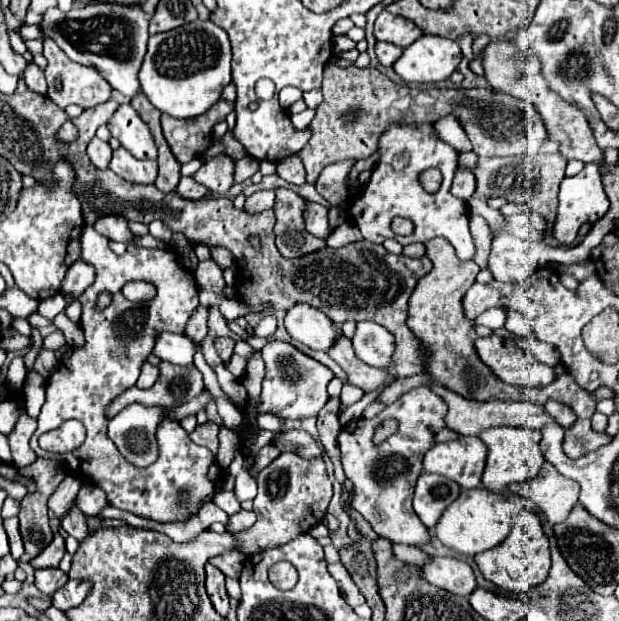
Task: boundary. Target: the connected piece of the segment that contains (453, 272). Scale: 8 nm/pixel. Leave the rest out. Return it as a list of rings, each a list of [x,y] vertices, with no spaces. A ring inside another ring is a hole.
[[[432,238],[426,242],[426,256],[432,260],[434,268],[426,276],[420,278],[416,284],[410,302],[408,302],[408,326],[426,346],[430,348],[430,368],[428,372],[434,376],[436,382],[444,384],[446,388],[454,390],[456,394],[470,398],[470,400],[526,400],[532,404],[544,404],[548,398],[554,398],[566,406],[570,406],[578,418],[592,418],[596,412],[596,400],[590,392],[582,390],[568,372],[558,376],[546,388],[530,390],[530,388],[516,388],[510,384],[500,382],[476,356],[474,340],[476,332],[470,326],[470,320],[464,316],[462,310],[462,296],[466,290],[476,282],[478,264],[476,262],[462,262],[454,254],[454,246],[446,242],[446,238]]]

